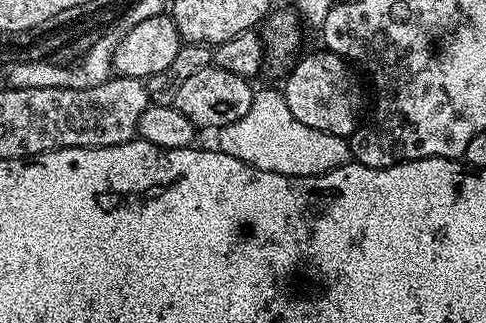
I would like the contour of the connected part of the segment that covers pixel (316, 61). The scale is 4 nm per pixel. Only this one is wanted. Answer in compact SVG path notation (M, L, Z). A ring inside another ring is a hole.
M319 48L316 54L305 54L285 75L287 83L283 86L282 105L287 106L301 124L350 139L351 133L360 125L359 109L363 106L363 90L355 79L356 71L326 48Z

